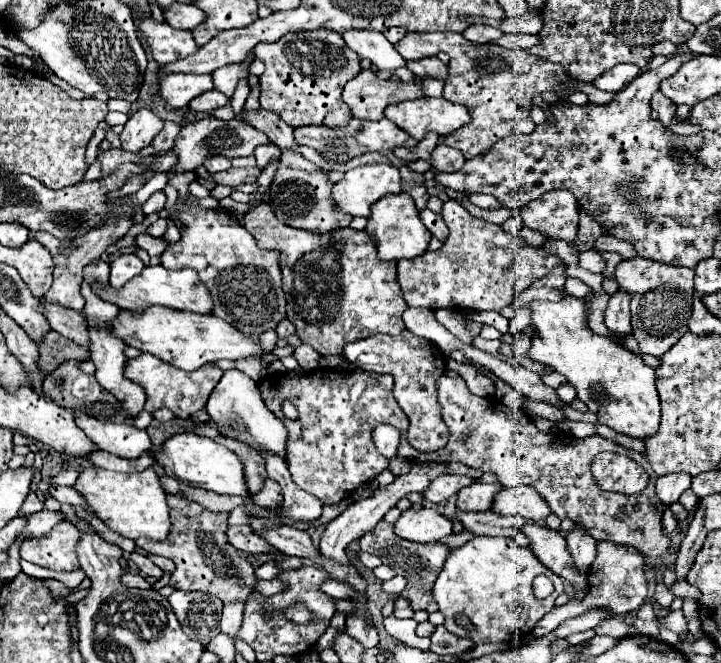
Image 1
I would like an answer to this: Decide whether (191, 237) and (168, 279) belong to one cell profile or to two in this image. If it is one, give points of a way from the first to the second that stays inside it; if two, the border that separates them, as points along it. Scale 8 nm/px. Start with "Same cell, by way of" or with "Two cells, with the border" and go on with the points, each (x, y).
Two cells, with the border (160, 263), (163, 268), (168, 268), (169, 270), (194, 268), (194, 271), (198, 272), (199, 278), (209, 288), (210, 295), (213, 297), (213, 313)

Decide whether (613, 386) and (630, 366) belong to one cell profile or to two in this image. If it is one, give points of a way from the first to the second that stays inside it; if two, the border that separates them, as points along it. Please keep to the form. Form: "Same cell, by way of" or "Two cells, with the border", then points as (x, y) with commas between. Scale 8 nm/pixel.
Same cell, by way of (623, 376)

